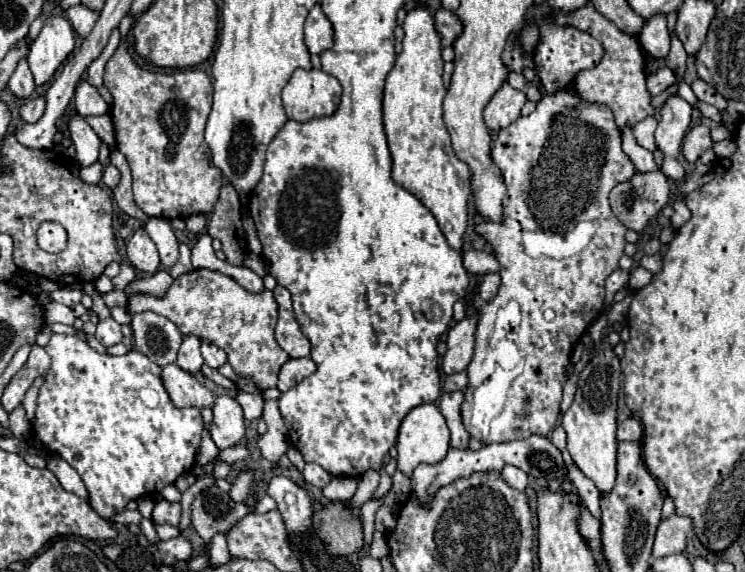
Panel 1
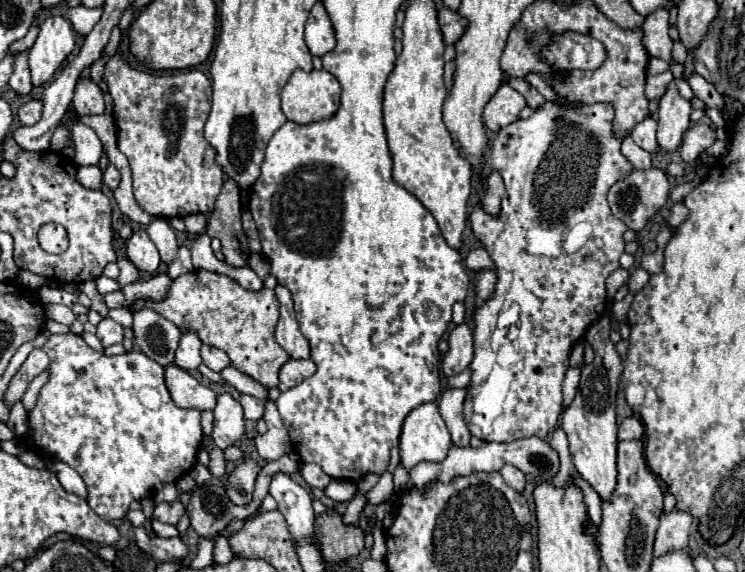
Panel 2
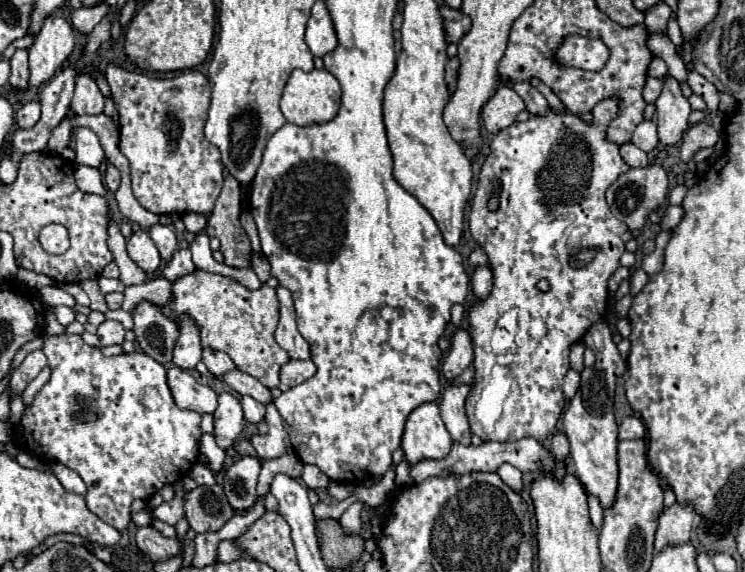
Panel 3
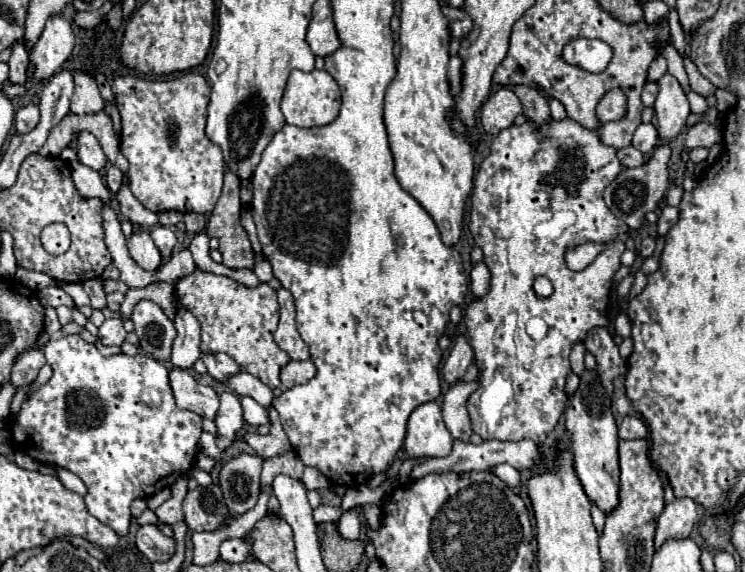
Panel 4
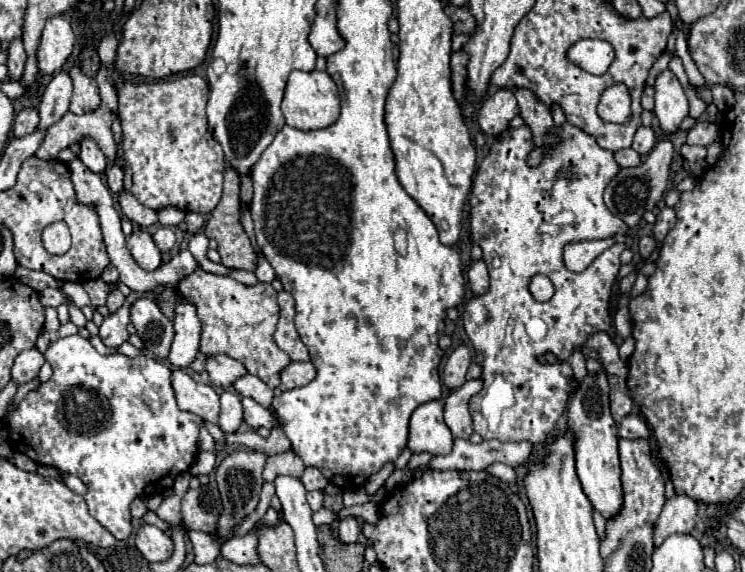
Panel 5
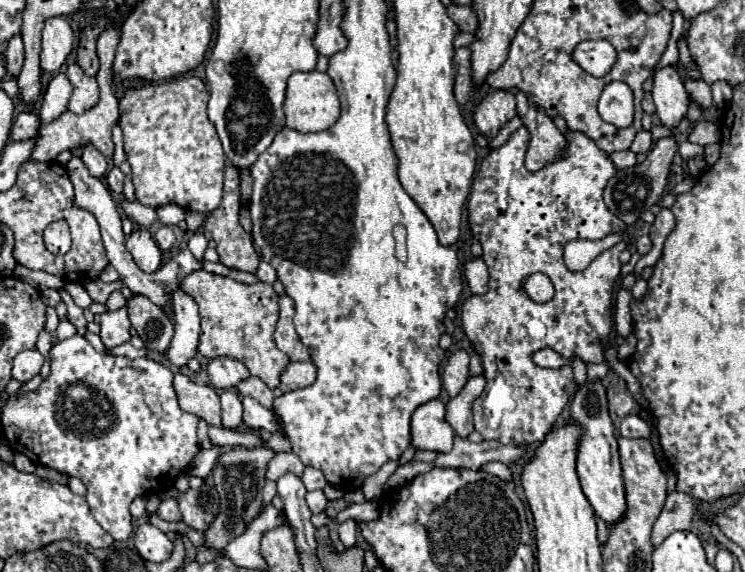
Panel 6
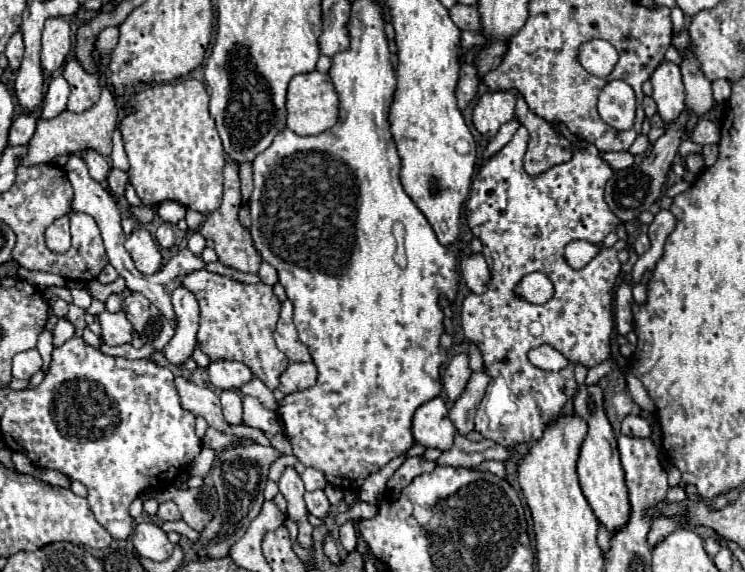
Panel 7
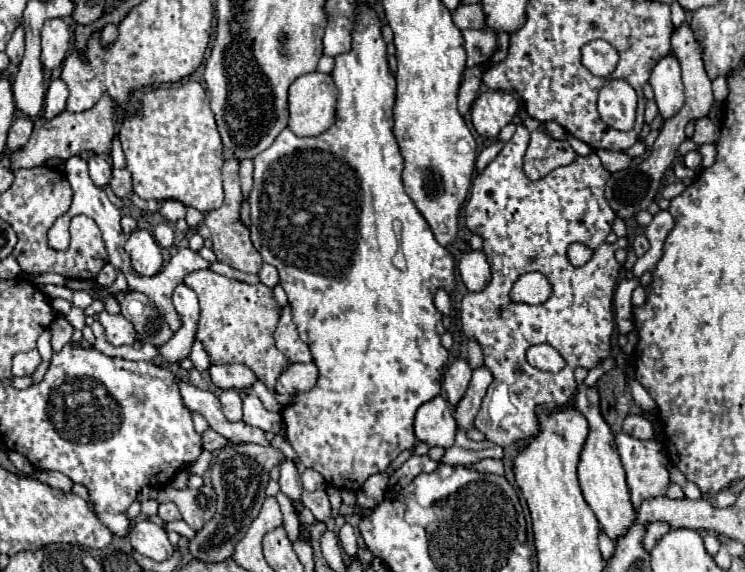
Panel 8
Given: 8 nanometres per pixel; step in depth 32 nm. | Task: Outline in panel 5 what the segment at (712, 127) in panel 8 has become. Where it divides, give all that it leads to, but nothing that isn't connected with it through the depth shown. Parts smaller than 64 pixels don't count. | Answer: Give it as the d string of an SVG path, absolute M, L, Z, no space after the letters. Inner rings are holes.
M698 120L692 130L688 132L686 138L688 144L698 144L698 146L710 146L712 142L720 142L720 130L712 122L702 122Z

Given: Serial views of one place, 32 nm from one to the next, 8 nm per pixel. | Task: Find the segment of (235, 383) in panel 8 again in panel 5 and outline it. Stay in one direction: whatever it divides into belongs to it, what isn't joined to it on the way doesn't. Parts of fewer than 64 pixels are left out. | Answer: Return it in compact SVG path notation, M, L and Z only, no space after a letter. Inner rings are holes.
M224 354L206 358L204 366L208 368L210 382L214 386L222 386L222 388L230 388L238 378L248 374L244 364L240 364L238 360L232 360L230 356L224 356Z

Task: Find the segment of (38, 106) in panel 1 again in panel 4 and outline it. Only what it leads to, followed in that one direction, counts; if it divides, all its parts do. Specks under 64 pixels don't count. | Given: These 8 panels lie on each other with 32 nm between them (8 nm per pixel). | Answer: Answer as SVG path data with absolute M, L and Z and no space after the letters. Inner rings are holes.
M30 104L22 110L16 112L16 120L14 120L14 126L16 126L16 132L18 134L24 134L24 132L32 132L32 128L36 128L40 120L40 112L38 112L38 106Z

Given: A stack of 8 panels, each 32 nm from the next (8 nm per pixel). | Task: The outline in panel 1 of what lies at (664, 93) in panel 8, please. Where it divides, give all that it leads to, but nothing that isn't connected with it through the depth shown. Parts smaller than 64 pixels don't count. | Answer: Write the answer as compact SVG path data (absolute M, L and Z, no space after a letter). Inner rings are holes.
M678 94L668 96L668 100L662 104L660 110L656 144L664 152L662 172L672 180L684 178L684 168L676 160L676 156L680 154L682 138L690 128L690 114L692 114L692 106L686 100L682 100Z

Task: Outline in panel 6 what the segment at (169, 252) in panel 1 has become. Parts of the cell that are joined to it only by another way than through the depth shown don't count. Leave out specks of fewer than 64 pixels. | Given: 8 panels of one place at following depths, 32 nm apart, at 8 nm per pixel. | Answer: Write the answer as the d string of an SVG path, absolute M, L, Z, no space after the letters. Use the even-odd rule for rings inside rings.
M160 226L158 232L154 234L154 238L156 238L160 250L170 250L174 244L174 232L170 226Z

